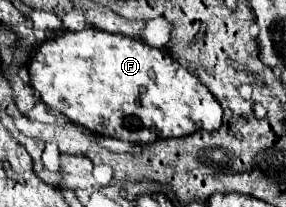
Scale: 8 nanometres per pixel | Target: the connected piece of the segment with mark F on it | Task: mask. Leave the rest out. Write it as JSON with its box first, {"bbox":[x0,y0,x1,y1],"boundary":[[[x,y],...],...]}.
{"bbox":[28,28,222,144],"boundary":[[[98,28],[80,32],[68,30],[34,48],[28,62],[28,74],[30,86],[40,94],[40,100],[48,108],[100,136],[118,138],[132,144],[150,144],[162,138],[188,136],[202,128],[216,130],[222,124],[222,108],[216,96],[172,56],[138,38],[110,34]]]}

